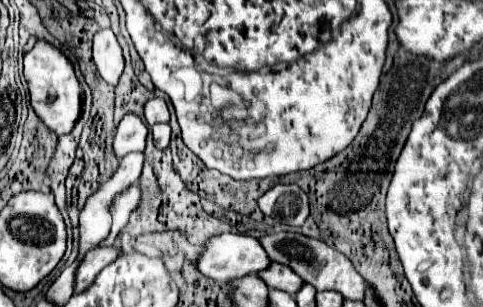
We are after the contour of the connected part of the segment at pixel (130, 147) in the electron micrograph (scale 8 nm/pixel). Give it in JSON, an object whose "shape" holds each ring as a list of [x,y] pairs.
{"shape":[[[125,115],[117,127],[113,151],[115,157],[121,159],[125,153],[143,153],[145,151],[145,139],[147,139],[147,127],[137,115]]]}

